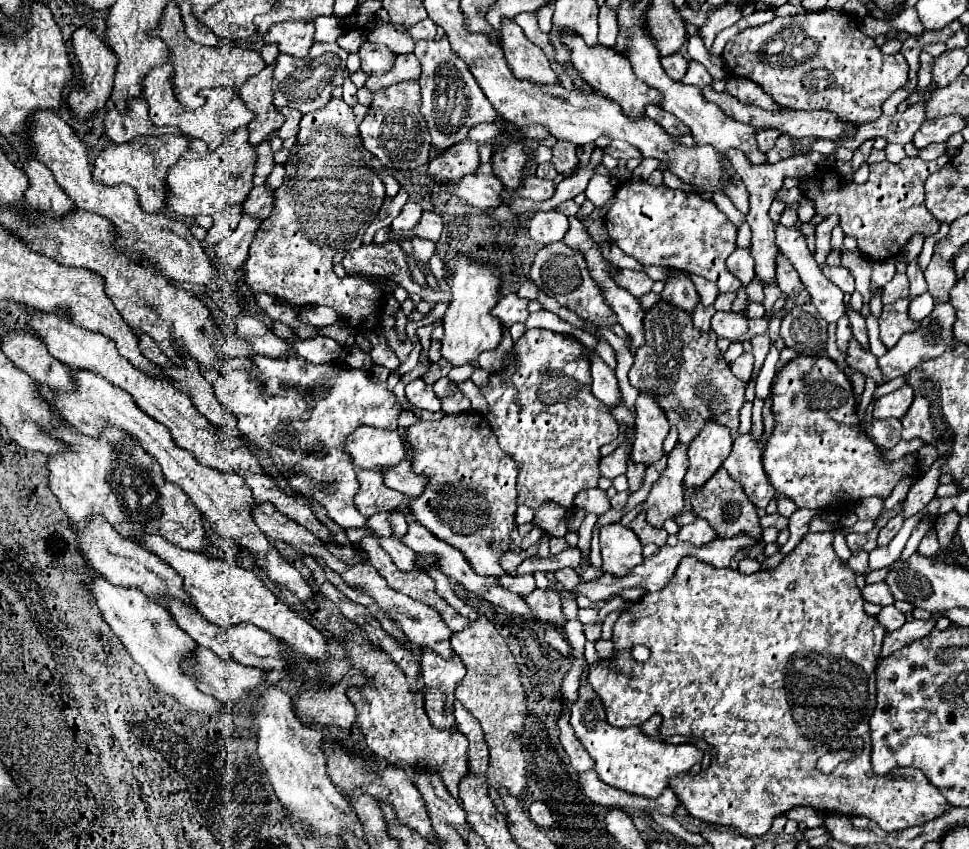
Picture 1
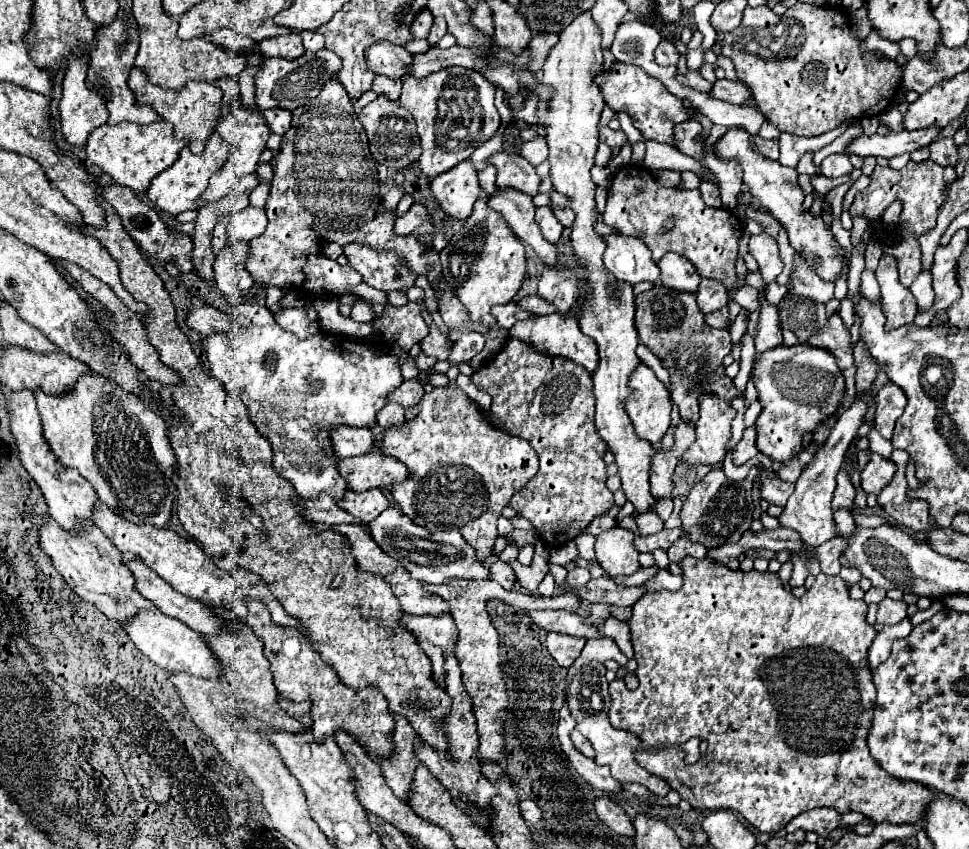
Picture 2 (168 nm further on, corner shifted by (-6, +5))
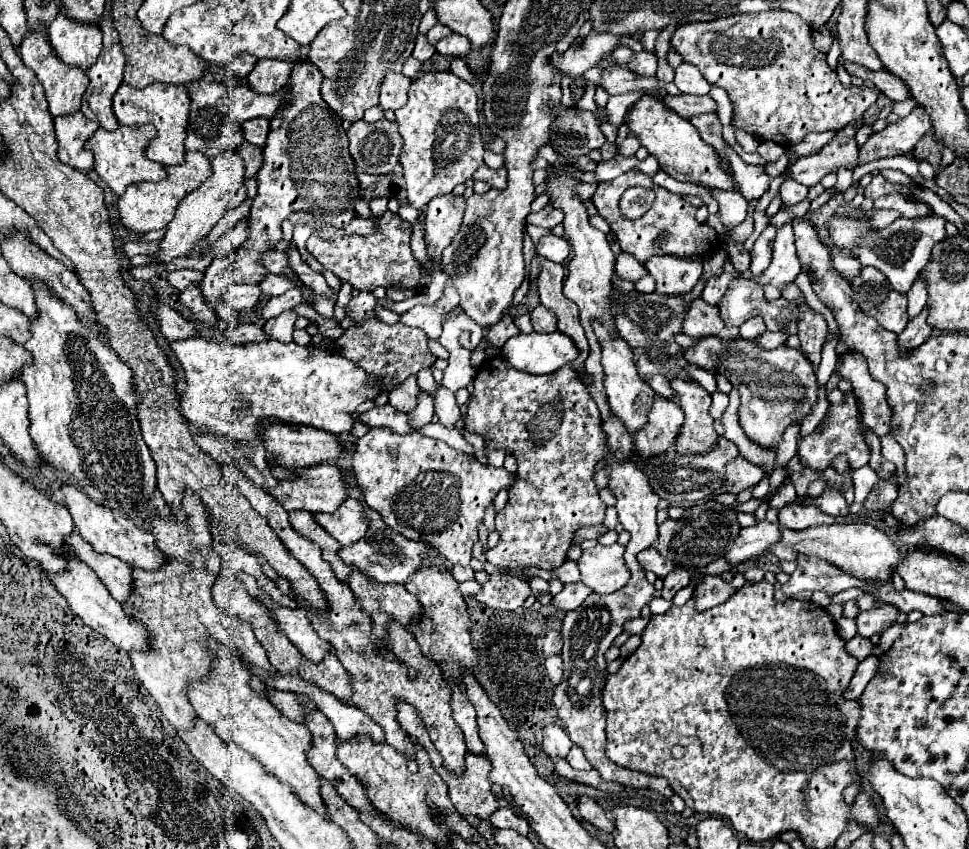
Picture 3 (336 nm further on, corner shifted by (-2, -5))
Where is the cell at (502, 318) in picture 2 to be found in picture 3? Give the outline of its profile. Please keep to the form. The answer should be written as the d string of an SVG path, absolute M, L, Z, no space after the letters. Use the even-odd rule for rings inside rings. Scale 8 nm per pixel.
M506 314L498 324L494 324L492 328L488 328L486 338L488 338L494 346L504 346L504 342L506 342L508 338L516 336L516 334L520 334L520 330L516 330L512 316Z

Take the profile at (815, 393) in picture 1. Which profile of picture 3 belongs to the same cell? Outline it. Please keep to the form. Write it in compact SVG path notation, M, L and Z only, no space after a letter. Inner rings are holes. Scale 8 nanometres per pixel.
M716 336L700 338L700 342L686 350L684 358L694 364L702 366L704 370L718 370L726 372L732 386L740 390L742 406L740 406L740 426L760 446L774 450L782 442L782 434L788 426L800 424L814 408L818 400L818 380L814 374L812 362L804 358L800 350L786 348L784 344L776 350L762 350L752 340L720 340Z

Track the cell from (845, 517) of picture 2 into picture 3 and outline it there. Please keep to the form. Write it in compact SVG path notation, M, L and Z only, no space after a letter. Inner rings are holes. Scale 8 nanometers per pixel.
M786 504L778 512L778 522L792 528L792 530L804 530L810 526L820 526L820 524L834 524L836 518L830 514L824 514L818 506L804 506L804 504Z

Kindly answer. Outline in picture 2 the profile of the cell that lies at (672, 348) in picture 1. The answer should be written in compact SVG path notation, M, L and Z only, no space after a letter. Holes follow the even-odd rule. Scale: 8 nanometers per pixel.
M654 286L636 296L636 316L634 324L640 342L650 348L654 356L660 358L662 366L670 372L672 400L680 408L684 420L696 422L698 416L698 394L702 388L712 388L716 396L732 400L736 394L734 382L724 374L722 358L730 354L732 342L730 332L716 330L704 324L704 314L696 306L696 296L690 292L680 292L664 286Z

